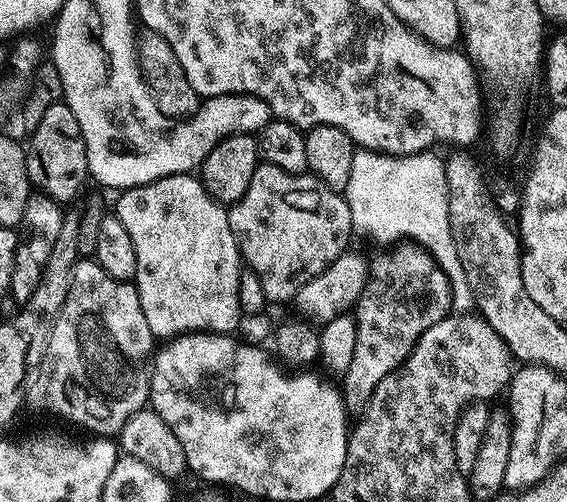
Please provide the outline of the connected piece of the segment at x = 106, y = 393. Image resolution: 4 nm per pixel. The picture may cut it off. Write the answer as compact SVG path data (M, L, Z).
M81 257L76 260L72 267L72 280L70 281L70 293L66 293L66 301L62 305L62 309L57 313L55 319L52 320L52 331L48 335L48 344L44 350L44 354L38 360L40 372L35 372L34 382L30 387L30 399L37 403L44 411L49 411L52 415L61 415L64 419L69 419L72 423L77 423L80 427L85 427L85 432L91 433L96 437L112 437L121 429L122 425L126 425L126 417L130 417L134 413L145 410L146 404L150 399L150 360L154 355L154 337L150 333L150 325L146 321L146 313L142 313L142 301L138 301L138 293L136 292L135 282L129 281L123 283L114 277L110 277L110 273L106 273L106 269L102 269L96 264L95 258Z

